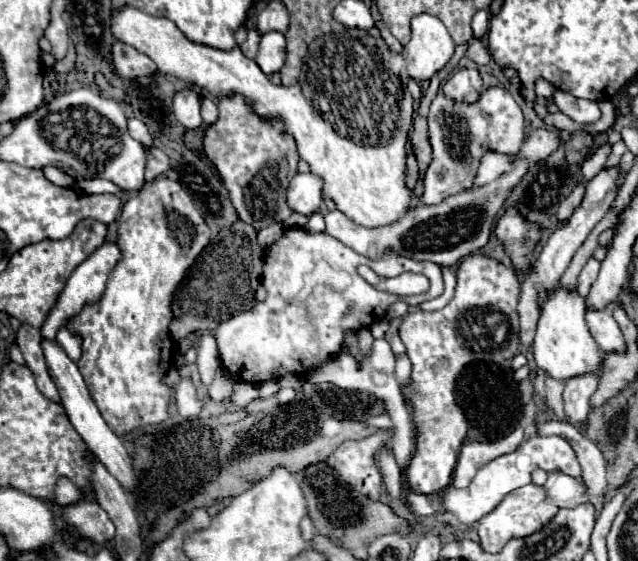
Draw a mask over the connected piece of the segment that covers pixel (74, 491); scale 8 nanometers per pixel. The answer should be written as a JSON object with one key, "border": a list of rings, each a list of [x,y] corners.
{"border":[[[66,477],[58,479],[58,483],[56,483],[56,497],[54,497],[56,505],[66,507],[66,505],[72,505],[72,503],[78,503],[80,497],[82,497],[82,493],[78,491],[78,487],[74,487],[74,483],[70,479],[66,479]]]}

